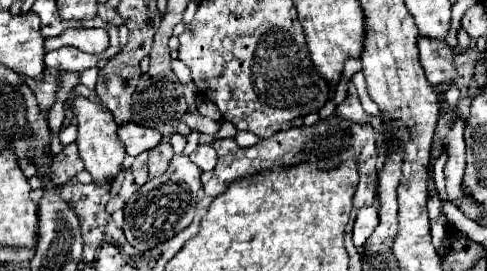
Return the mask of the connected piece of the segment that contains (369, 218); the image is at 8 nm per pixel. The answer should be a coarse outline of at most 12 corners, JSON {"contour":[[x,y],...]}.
{"contour":[[360,208],[352,231],[354,246],[364,246],[378,226],[378,212]]}

